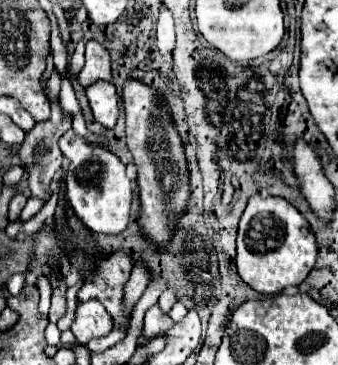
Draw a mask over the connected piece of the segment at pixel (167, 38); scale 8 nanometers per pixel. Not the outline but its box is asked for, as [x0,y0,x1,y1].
[156,16,174,54]

